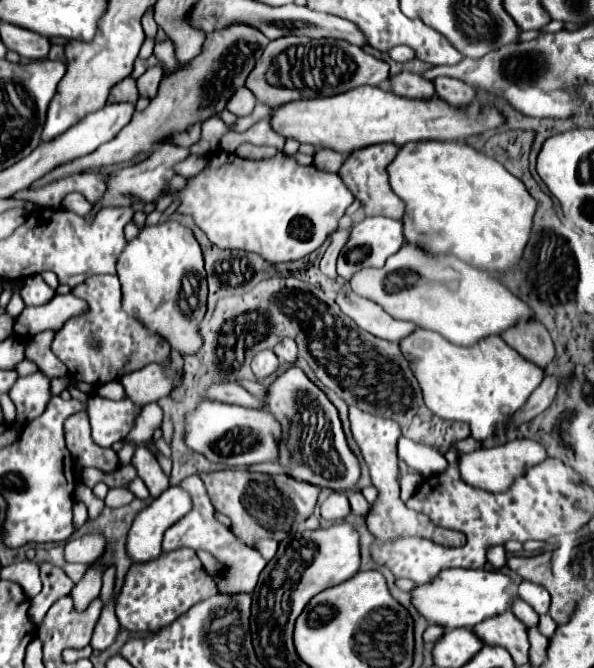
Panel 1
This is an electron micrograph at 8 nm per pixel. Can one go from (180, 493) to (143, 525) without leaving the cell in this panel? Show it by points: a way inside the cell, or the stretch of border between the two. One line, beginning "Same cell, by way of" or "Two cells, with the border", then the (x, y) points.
Same cell, by way of (165, 498)

